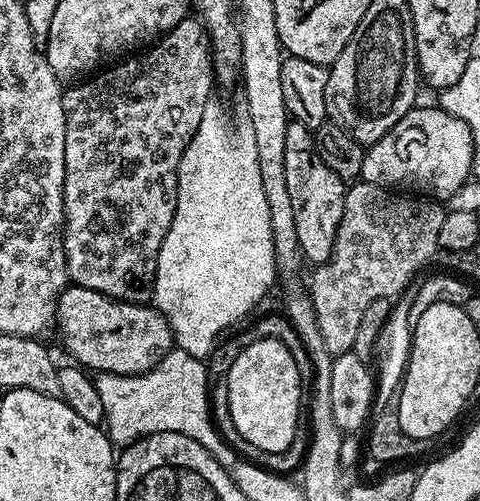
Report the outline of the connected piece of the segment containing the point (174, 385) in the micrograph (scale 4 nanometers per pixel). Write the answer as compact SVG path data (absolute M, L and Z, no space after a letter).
M173 347L161 356L154 367L139 376L123 376L114 372L102 372L95 377L98 398L102 398L104 424L109 440L123 450L143 436L159 432L186 434L194 438L223 468L231 470L238 459L237 449L232 448L220 436L210 411L210 373L205 361Z

